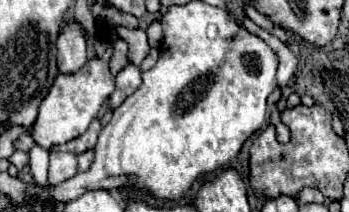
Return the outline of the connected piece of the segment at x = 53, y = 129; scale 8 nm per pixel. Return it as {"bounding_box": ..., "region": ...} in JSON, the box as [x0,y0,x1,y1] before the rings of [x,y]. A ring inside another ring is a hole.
{"bounding_box":[31,38,115,150],"region":[[[97,38],[95,41],[95,58],[89,60],[79,72],[75,74],[59,74],[49,90],[49,94],[43,98],[39,106],[39,116],[31,128],[31,136],[35,142],[49,150],[53,144],[65,144],[77,136],[81,136],[91,120],[97,116],[101,104],[111,96],[115,90],[115,78],[109,72],[109,60],[113,55],[112,45]]]}

